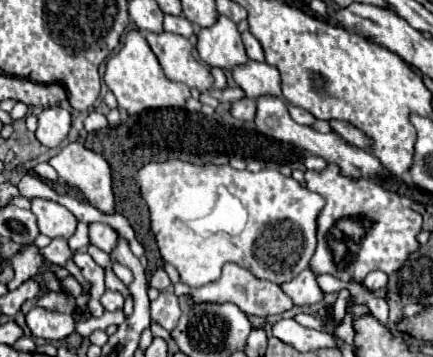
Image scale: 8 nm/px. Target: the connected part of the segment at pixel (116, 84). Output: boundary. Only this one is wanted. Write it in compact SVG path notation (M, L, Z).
M128 31L122 49L108 61L104 81L108 89L114 93L118 107L128 111L130 115L136 115L144 109L168 109L168 107L184 107L186 99L190 97L190 89L184 83L170 81L156 55L148 47L146 39L140 35L140 31Z

